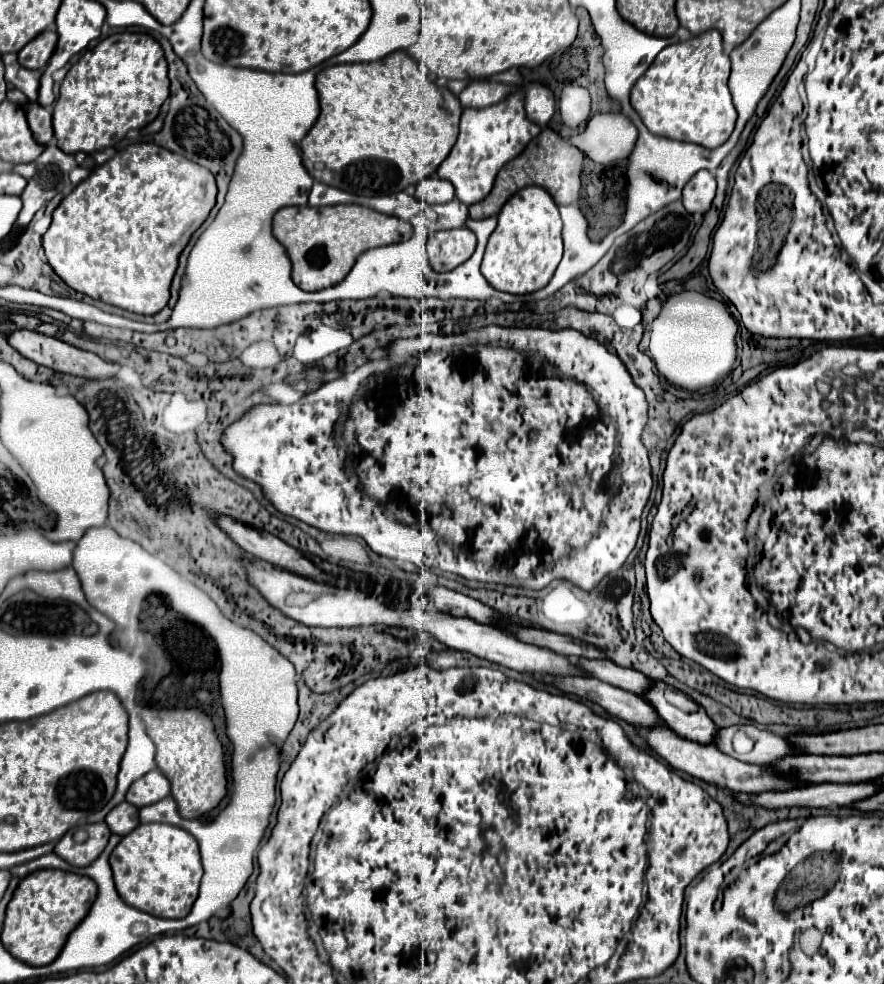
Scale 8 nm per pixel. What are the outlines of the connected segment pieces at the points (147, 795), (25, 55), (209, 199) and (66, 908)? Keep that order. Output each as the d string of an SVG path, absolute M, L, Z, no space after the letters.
M154 769L146 773L142 779L132 783L132 787L126 793L126 801L136 807L146 807L146 805L158 803L168 795L170 795L168 779L158 769Z
M46 29L42 31L38 37L34 37L20 53L18 53L18 61L22 67L26 69L42 69L48 59L52 57L54 49L58 43L58 35L54 29Z
M154 143L130 145L96 167L54 209L52 225L42 237L46 259L68 287L130 313L156 315L168 305L178 257L194 231L208 219L216 193L214 175L206 167Z
M40 869L30 873L20 881L6 909L2 929L2 943L6 951L28 965L40 967L52 963L62 951L68 935L88 915L96 895L98 887L90 877L60 869Z

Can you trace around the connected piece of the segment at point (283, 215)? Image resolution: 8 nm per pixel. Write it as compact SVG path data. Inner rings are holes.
M362 205L332 207L284 207L274 215L274 237L286 247L292 259L292 279L304 291L320 291L340 283L356 259L374 247L400 243L412 237L412 225Z

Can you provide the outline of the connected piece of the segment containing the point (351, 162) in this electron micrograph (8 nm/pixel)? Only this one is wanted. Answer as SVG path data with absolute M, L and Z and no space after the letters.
M396 51L396 53L388 55L388 63L386 61L376 61L376 63L344 63L344 65L334 65L334 67L322 69L318 73L318 77L316 77L316 91L320 93L320 117L314 123L314 127L308 131L308 135L300 141L304 165L306 165L308 173L316 181L322 181L326 185L334 185L334 187L344 189L348 193L374 197L374 195L390 195L390 193L404 191L408 185L418 185L424 177L430 177L432 173L436 173L438 165L446 159L446 155L450 153L450 149L454 147L454 143L458 139L458 123L460 123L460 113L462 113L460 101L446 87L438 87L436 83L432 83L428 79L428 71L422 69L418 65L418 61L414 57L410 57L406 51Z

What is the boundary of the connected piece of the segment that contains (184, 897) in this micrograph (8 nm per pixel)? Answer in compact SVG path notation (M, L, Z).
M150 823L138 825L132 833L122 837L110 855L114 883L118 895L144 913L162 919L182 919L190 913L198 897L202 879L202 861L196 839L174 825Z

